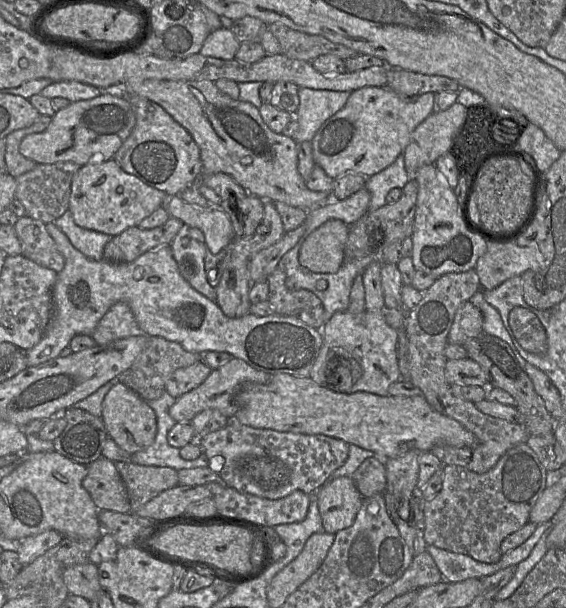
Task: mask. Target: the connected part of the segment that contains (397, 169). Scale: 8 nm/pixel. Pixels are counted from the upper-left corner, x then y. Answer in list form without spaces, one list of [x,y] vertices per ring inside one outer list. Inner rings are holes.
[[[400,154],[397,159],[384,170],[377,174],[366,177],[365,188],[371,195],[369,211],[377,210],[386,204],[386,196],[393,188],[406,185],[411,175],[405,168],[404,155]]]

